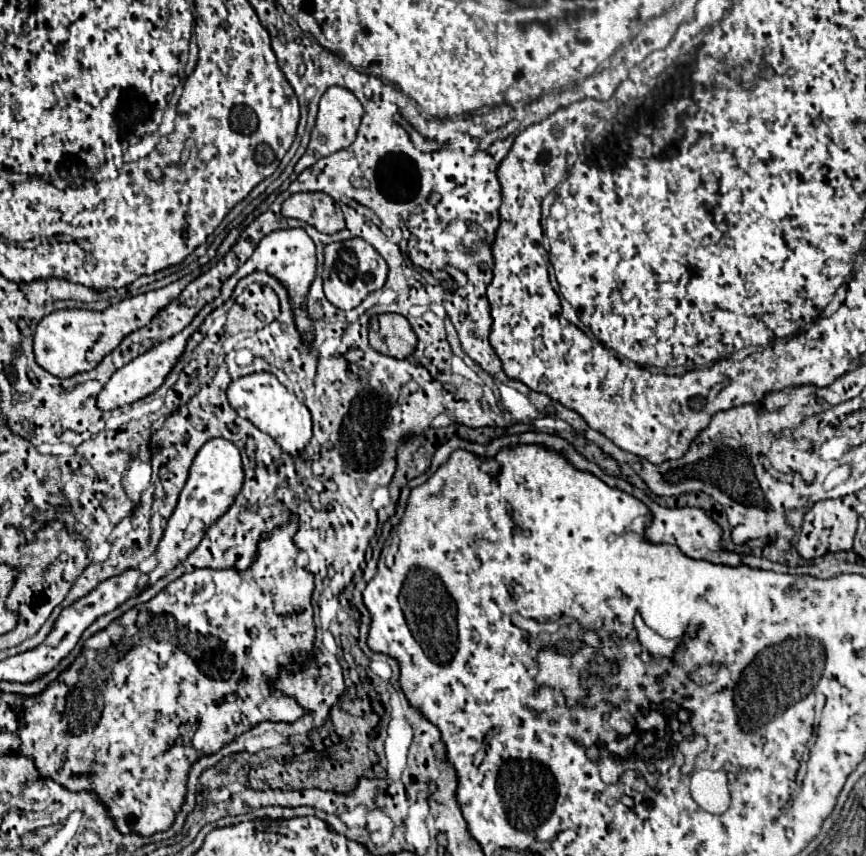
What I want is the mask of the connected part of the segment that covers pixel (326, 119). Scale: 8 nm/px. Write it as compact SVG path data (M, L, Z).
M329 87L321 101L319 101L319 113L317 113L317 123L315 129L311 133L311 141L309 147L305 151L305 155L299 159L299 163L295 165L295 175L303 173L307 167L311 167L313 163L317 163L321 157L327 157L339 149L349 147L355 137L357 137L357 129L363 117L363 105L359 103L359 99L345 87Z

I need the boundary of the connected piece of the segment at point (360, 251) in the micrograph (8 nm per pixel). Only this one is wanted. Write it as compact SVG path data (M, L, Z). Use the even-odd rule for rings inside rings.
M351 237L347 241L329 243L325 247L325 265L323 265L323 287L327 299L339 307L339 309L353 309L357 307L369 293L381 289L387 281L389 267L385 259L375 251L373 245L369 245L361 237Z

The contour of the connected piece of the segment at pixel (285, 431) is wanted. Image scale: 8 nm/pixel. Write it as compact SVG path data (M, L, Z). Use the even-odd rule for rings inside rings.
M261 371L239 377L229 383L227 397L237 415L249 419L257 429L271 435L287 453L297 453L311 439L311 413L305 403L301 403L295 393L287 391L283 383L273 373Z

